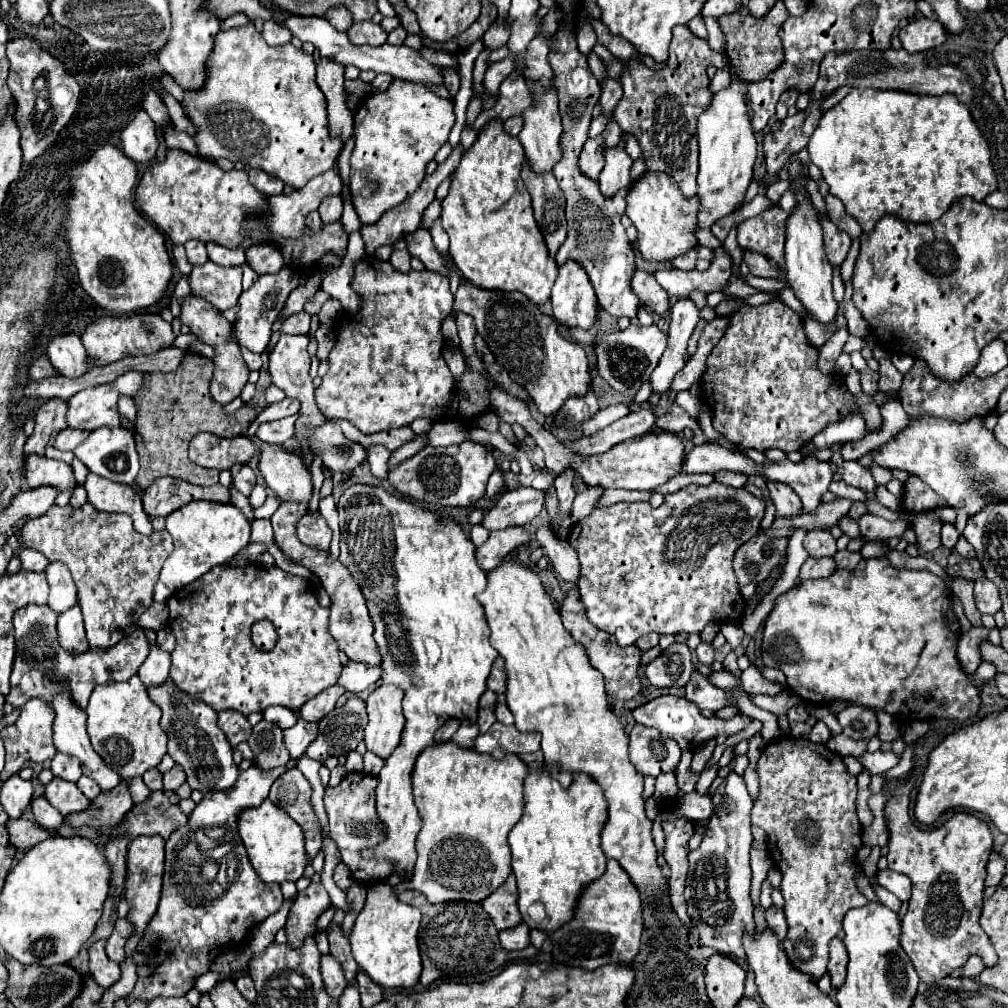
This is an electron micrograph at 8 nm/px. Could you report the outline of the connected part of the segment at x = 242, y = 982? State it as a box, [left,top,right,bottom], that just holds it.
[235,976,257,1002]

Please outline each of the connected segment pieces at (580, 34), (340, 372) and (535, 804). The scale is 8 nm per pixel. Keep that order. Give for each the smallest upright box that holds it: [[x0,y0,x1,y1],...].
[[577,24,597,56],[315,256,453,434],[509,768,607,934]]

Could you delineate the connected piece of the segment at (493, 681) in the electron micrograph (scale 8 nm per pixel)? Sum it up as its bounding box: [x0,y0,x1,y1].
[487,656,505,694]

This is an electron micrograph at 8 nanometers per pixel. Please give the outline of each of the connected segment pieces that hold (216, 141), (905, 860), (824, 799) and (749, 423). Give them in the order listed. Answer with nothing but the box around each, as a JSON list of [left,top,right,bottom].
[[181,22,343,188],[885,776,997,984],[751,736,869,980],[701,300,859,452]]

